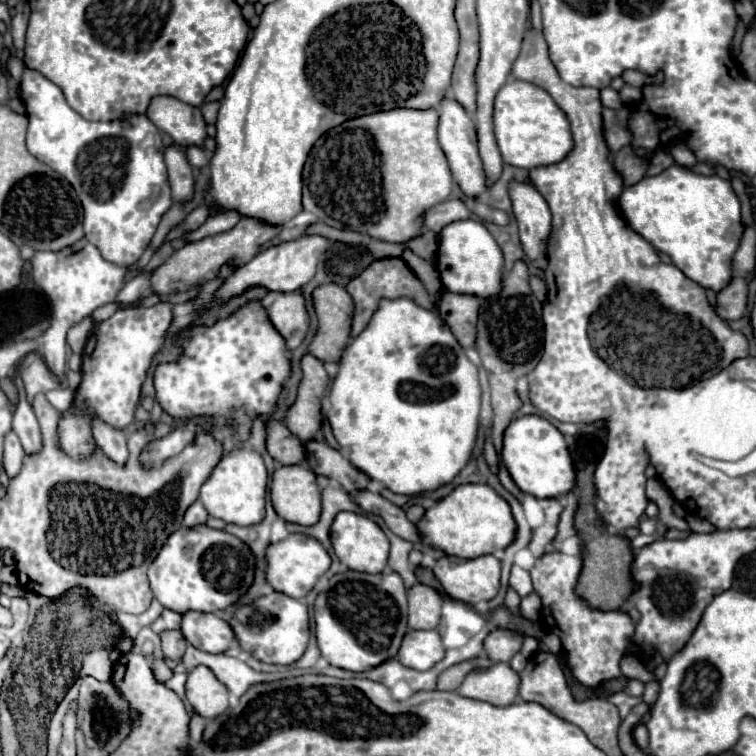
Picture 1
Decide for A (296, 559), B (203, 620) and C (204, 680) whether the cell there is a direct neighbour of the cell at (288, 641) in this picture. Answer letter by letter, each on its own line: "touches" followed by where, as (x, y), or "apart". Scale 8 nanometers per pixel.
A: touches (288, 595)
B: touches (231, 628)
C: apart

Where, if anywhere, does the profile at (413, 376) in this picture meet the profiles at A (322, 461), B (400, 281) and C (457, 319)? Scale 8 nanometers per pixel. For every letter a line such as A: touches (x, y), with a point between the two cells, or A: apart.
A: touches (354, 466)
B: touches (390, 298)
C: touches (452, 332)

